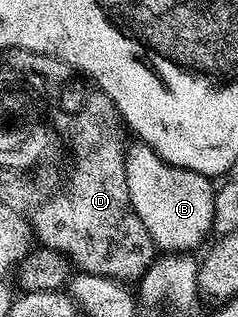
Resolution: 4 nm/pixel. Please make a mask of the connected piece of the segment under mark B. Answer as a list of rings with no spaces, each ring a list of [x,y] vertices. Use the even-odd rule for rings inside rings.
[[[135,143],[126,151],[127,190],[131,192],[131,206],[135,214],[145,223],[145,231],[149,231],[151,241],[156,250],[168,249],[168,254],[190,254],[193,249],[212,232],[215,223],[216,190],[208,178],[189,175],[186,169],[177,169],[167,164],[149,145]]]

